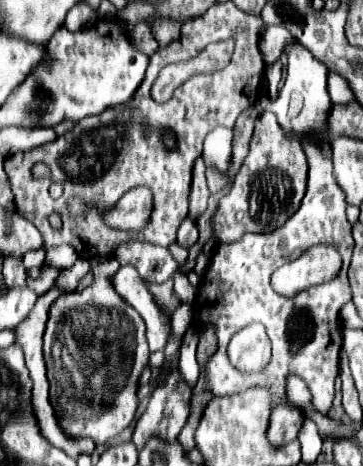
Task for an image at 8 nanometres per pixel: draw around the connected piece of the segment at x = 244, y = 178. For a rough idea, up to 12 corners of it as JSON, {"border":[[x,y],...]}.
{"border":[[275,116],[221,198],[221,242],[277,230],[299,210],[307,158]]}

